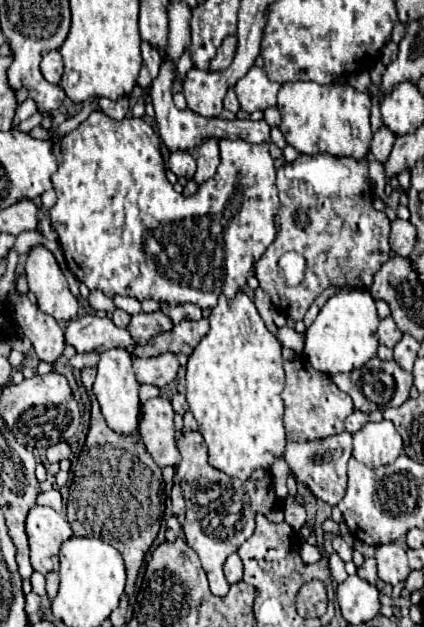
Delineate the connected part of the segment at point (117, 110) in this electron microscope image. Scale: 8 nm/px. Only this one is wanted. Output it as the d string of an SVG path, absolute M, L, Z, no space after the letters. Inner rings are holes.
M97 99L99 107L113 119L123 119L129 113L129 103L127 99L119 99L119 101L111 101L111 99Z

